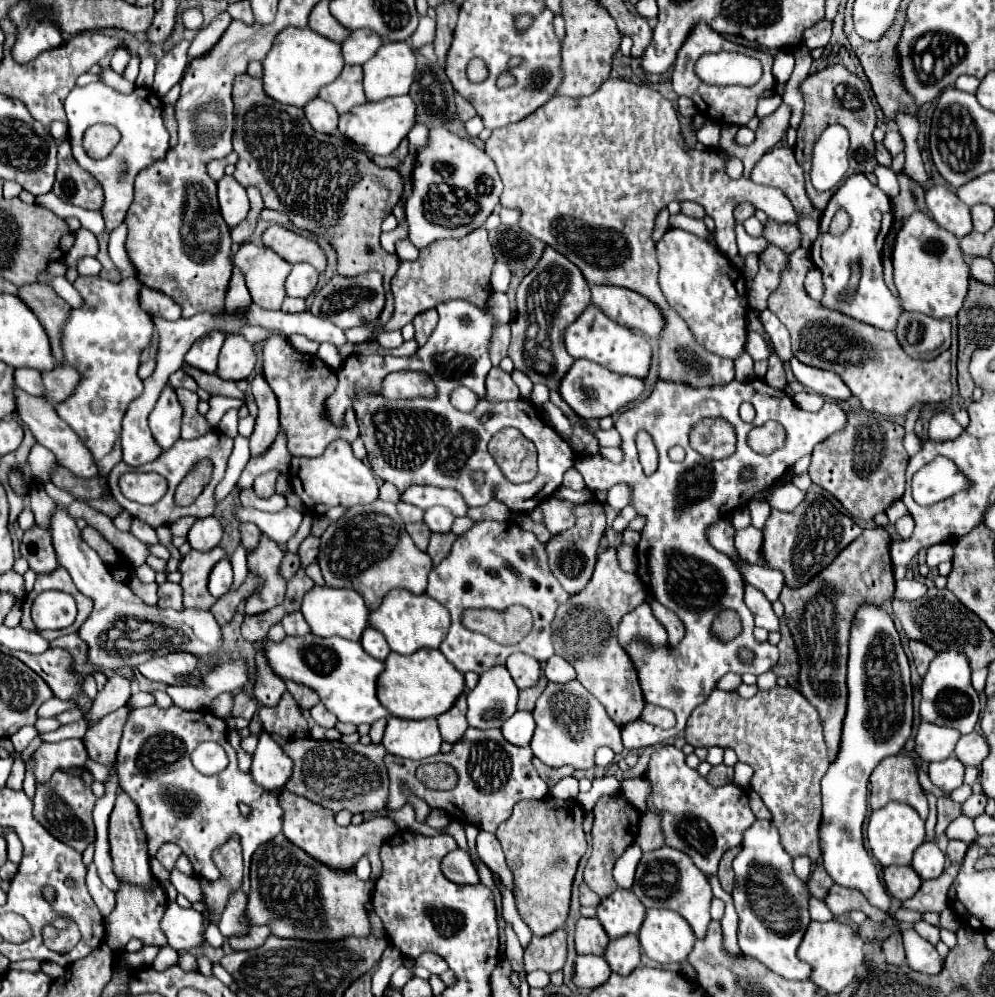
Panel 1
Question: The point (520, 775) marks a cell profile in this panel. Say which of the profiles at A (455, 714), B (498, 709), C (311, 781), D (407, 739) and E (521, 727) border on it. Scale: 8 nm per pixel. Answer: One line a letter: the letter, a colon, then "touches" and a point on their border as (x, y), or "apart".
A: touches (461, 736)
B: touches (485, 728)
C: touches (388, 778)
D: touches (412, 759)
E: touches (511, 742)

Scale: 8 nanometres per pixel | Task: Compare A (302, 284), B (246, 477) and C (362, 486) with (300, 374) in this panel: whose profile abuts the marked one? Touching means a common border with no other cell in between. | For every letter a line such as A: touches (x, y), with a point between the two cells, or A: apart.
A: apart
B: touches (286, 441)
C: touches (324, 449)

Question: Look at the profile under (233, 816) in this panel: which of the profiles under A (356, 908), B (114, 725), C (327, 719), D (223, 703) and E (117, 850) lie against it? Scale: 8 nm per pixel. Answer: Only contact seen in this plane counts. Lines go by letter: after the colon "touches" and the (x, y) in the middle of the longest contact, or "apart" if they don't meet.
A: touches (249, 876)
B: touches (122, 732)
C: apart
D: touches (215, 714)
E: touches (135, 803)

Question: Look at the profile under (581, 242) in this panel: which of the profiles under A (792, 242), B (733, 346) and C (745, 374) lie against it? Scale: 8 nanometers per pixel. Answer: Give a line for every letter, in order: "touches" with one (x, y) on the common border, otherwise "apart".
A: touches (782, 224)
B: touches (680, 315)
C: touches (734, 370)

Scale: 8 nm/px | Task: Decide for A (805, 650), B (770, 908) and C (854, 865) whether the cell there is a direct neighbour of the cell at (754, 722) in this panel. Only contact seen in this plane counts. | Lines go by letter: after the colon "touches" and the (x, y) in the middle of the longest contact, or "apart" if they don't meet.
A: touches (819, 721)
B: touches (780, 841)
C: touches (821, 811)

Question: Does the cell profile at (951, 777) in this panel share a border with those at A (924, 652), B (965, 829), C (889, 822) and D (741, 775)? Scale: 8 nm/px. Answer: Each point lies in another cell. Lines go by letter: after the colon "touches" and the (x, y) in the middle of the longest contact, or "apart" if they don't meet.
A: apart
B: apart
C: apart
D: apart

